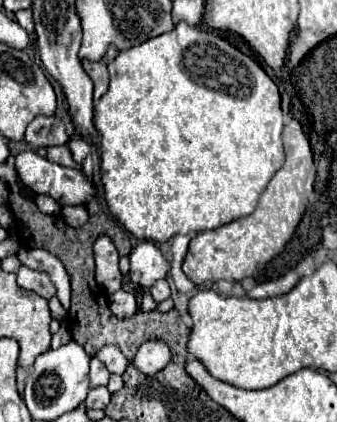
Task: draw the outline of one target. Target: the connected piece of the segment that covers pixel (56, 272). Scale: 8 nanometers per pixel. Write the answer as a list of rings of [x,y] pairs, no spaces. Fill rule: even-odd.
[[[21,247],[17,257],[19,257],[21,265],[47,273],[51,277],[55,289],[57,289],[57,297],[59,297],[61,305],[65,309],[69,309],[71,279],[69,279],[69,273],[67,273],[65,265],[53,253],[49,253],[45,249],[25,249],[25,247]]]

